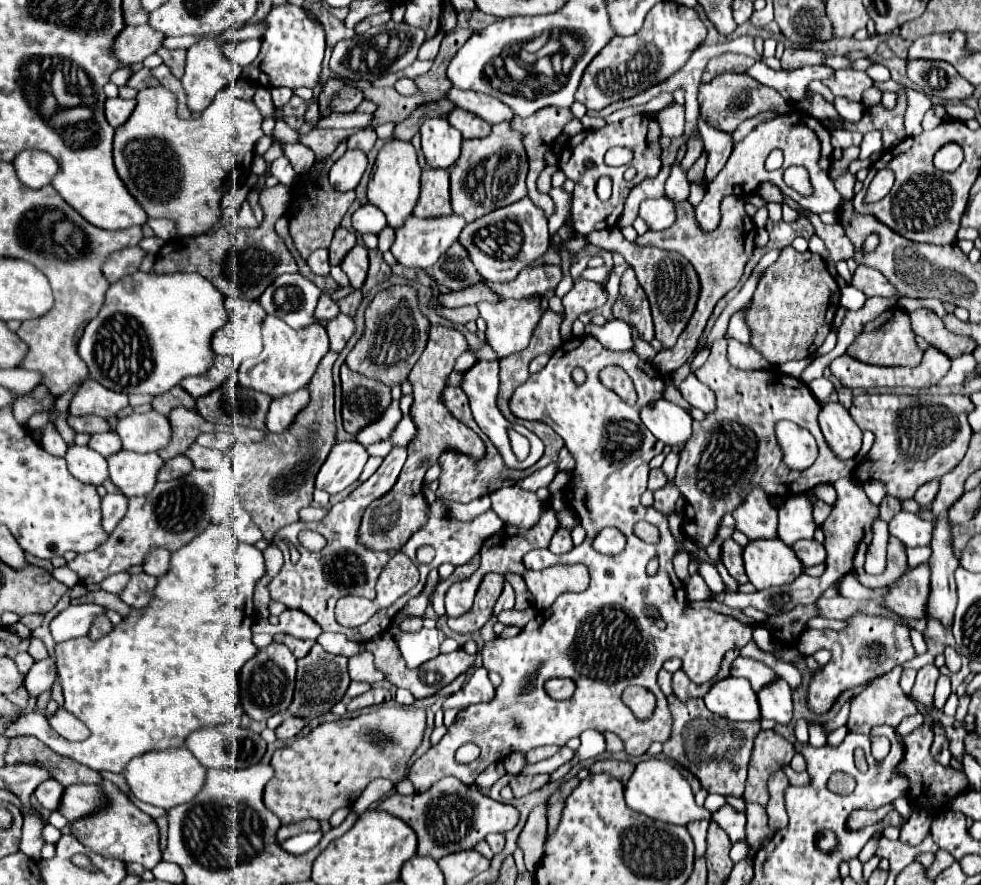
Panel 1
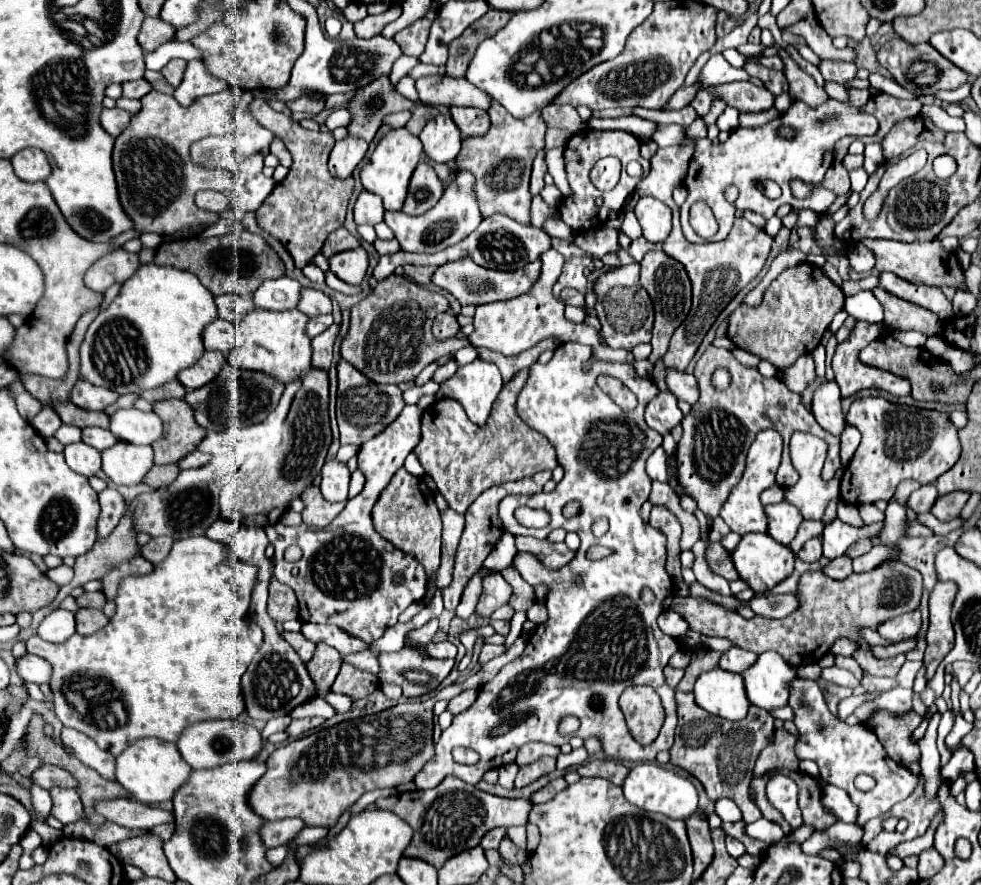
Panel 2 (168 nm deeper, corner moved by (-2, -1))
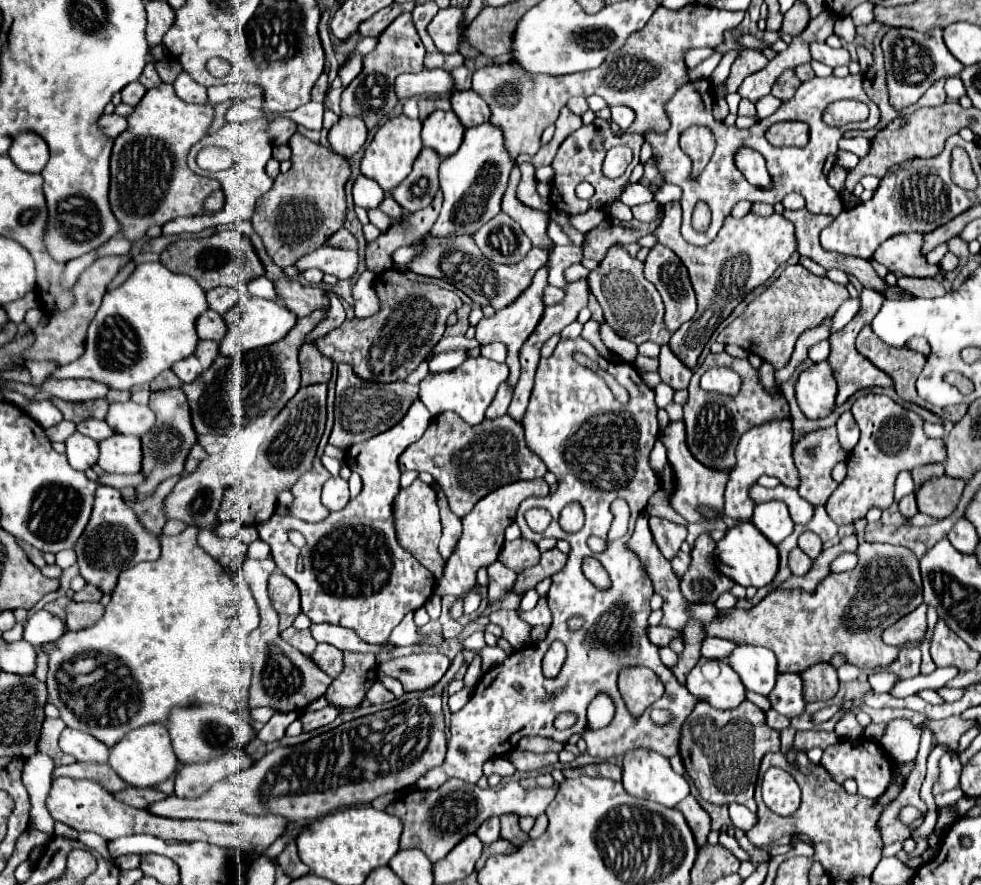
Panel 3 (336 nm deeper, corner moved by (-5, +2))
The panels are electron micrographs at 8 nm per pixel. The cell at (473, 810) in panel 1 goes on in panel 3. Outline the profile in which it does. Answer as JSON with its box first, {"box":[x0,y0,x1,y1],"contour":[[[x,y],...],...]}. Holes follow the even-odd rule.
{"box":[387,778,559,862],"contour":[[[449,778],[437,790],[411,790],[405,796],[399,796],[387,806],[387,814],[397,816],[403,822],[401,848],[417,848],[423,850],[431,862],[439,862],[445,858],[463,838],[475,834],[477,828],[491,816],[517,814],[517,816],[539,816],[545,812],[551,798],[555,798],[559,784],[553,788],[535,788],[525,790],[519,782],[509,782],[499,790],[479,788],[477,784],[463,782],[459,778]]]}

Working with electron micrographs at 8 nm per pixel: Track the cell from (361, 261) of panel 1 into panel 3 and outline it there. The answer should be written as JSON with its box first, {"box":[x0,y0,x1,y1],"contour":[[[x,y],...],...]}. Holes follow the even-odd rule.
{"box":[297,246,359,280],"contour":[[[321,246],[319,250],[313,250],[311,254],[305,254],[301,260],[297,260],[297,268],[305,272],[307,268],[319,268],[325,274],[333,274],[339,280],[349,280],[357,272],[359,266],[359,254],[351,250]]]}

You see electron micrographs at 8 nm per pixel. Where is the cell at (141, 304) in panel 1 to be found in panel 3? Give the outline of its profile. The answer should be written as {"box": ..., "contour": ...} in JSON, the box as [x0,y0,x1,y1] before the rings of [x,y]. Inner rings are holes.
{"box":[51,262,207,390],"contour":[[[161,262],[139,264],[119,288],[103,296],[103,304],[89,324],[83,356],[55,370],[51,378],[91,378],[113,390],[147,384],[195,352],[199,342],[195,322],[207,308],[205,290],[195,278],[175,274]]]}

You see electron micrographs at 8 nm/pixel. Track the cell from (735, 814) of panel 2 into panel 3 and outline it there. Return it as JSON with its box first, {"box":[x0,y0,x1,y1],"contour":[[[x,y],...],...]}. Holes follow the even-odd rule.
{"box":[729,804,757,832],"contour":[[[739,804],[729,806],[729,818],[731,818],[731,824],[735,828],[741,828],[745,832],[749,828],[753,828],[753,824],[757,822],[757,816],[753,812],[749,812],[745,806],[739,806]]]}

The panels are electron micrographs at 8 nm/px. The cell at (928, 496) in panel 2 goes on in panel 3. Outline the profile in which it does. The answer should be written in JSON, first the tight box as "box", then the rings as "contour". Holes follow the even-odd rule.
{"box":[899,494,917,518],"contour":[[[907,494],[901,502],[899,502],[899,510],[903,516],[911,518],[917,514],[917,502],[915,502],[915,494]]]}

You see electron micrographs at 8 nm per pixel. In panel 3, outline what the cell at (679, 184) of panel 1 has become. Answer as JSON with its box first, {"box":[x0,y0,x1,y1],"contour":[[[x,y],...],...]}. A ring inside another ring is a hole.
{"box":[655,184,683,204],"contour":[[[665,184],[661,190],[657,190],[657,194],[655,194],[655,200],[657,202],[661,202],[661,204],[667,204],[667,202],[679,202],[681,200],[681,194],[683,194],[683,190],[679,188],[679,186],[675,186],[675,184]]]}

